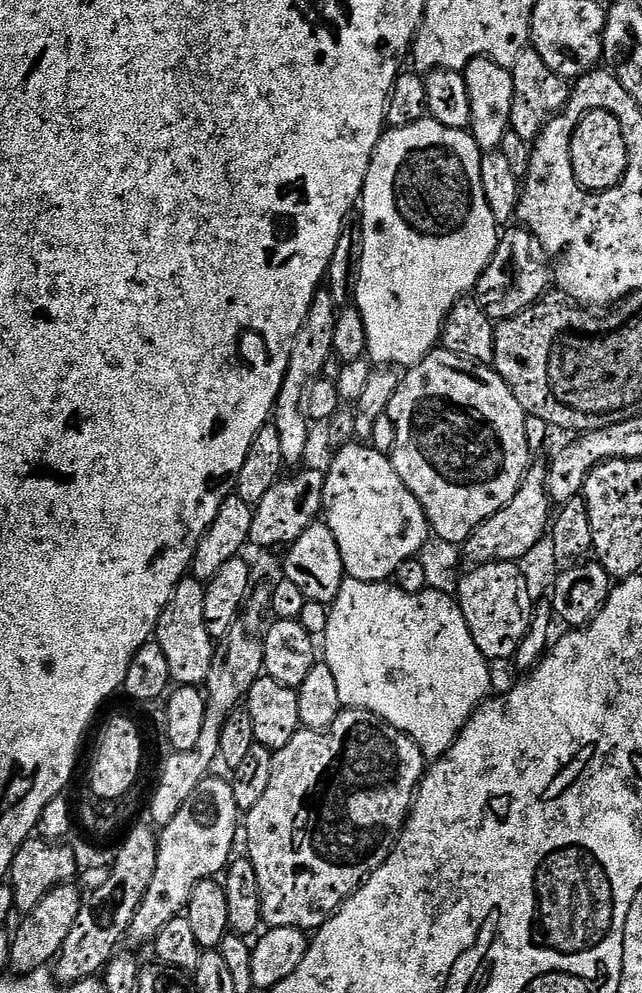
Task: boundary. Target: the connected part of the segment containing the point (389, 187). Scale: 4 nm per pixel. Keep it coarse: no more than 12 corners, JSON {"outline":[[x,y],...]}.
{"outline":[[471,131],[380,137],[354,307],[407,370],[475,289],[498,225]]}

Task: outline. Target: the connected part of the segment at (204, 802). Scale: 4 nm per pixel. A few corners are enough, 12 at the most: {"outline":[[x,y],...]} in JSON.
{"outline":[[227,779],[203,780],[158,832],[127,939],[151,945],[233,859]]}

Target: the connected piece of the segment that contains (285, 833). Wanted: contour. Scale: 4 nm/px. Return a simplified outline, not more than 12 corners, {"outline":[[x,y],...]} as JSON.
{"outline":[[365,708],[275,749],[246,813],[268,928],[386,862],[422,750]]}

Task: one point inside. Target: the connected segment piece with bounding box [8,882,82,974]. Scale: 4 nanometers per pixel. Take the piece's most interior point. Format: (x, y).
(39, 938)

